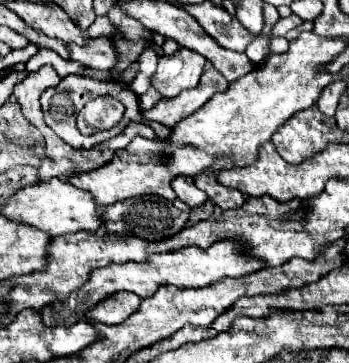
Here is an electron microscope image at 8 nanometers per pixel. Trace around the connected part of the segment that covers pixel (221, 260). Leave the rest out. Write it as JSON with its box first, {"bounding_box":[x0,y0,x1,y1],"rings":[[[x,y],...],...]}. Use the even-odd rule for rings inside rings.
{"bounding_box":[56,240,265,324],"rings":[[[221,240],[213,246],[209,246],[207,250],[189,246],[189,248],[181,248],[177,252],[169,252],[169,254],[153,254],[143,262],[109,264],[105,268],[97,268],[91,272],[89,282],[83,288],[79,288],[77,292],[73,292],[65,302],[62,302],[61,312],[63,313],[56,314],[56,318],[62,319],[59,324],[73,324],[73,322],[81,320],[83,314],[91,306],[95,306],[99,300],[103,300],[105,296],[109,296],[113,292],[121,292],[121,290],[135,292],[137,296],[147,298],[153,292],[157,292],[159,286],[165,286],[165,284],[173,284],[179,288],[199,288],[199,286],[215,284],[225,276],[237,278],[237,276],[245,276],[245,274],[261,270],[261,268],[265,268],[265,266],[259,264],[259,260],[241,256],[241,244],[237,240]]]}

